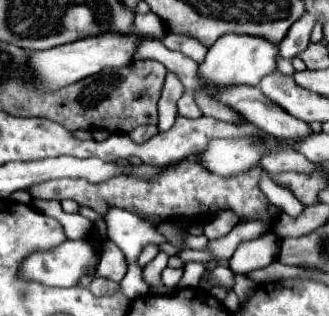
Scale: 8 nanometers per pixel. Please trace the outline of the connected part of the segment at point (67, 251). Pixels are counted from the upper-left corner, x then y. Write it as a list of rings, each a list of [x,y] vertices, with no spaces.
[[[84,239],[78,241],[64,241],[58,247],[50,249],[50,251],[36,251],[30,253],[18,267],[18,277],[22,281],[32,281],[32,283],[40,283],[46,287],[74,287],[76,281],[86,273],[88,265],[98,265],[100,261],[100,253],[96,251],[96,247]]]

